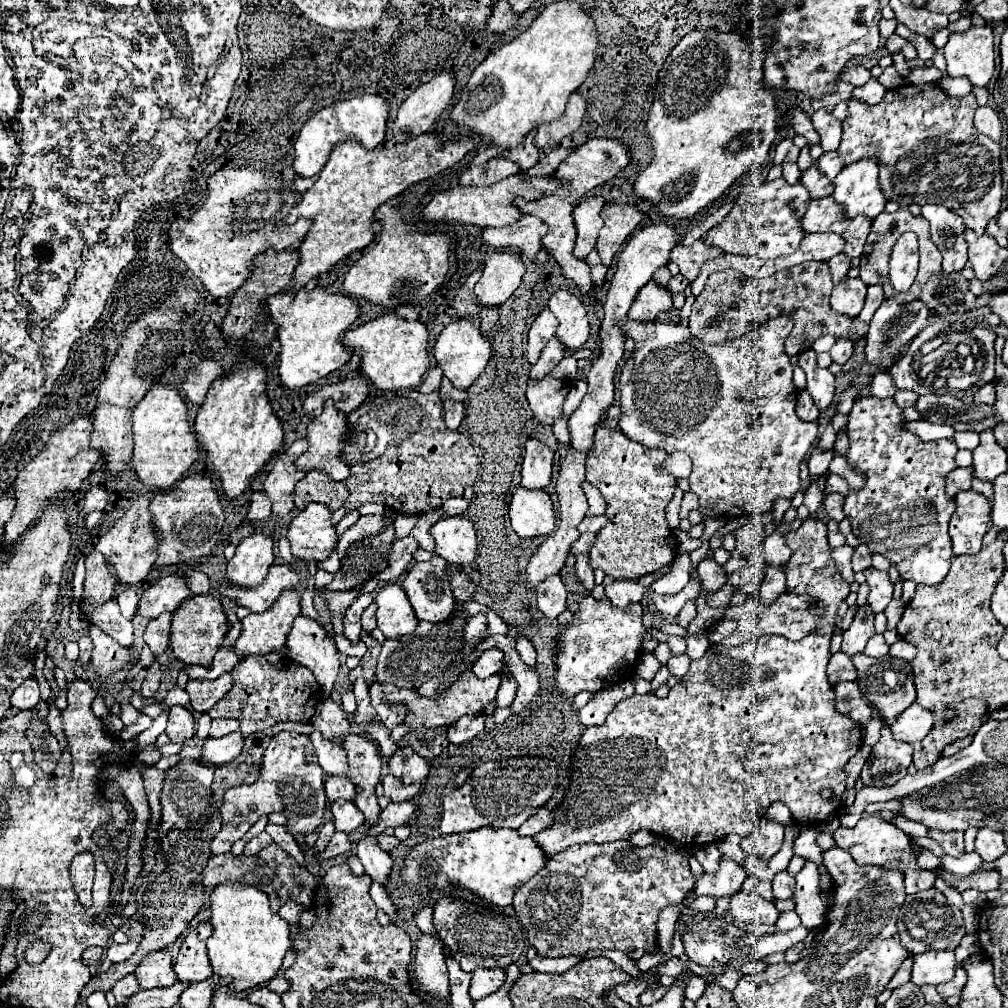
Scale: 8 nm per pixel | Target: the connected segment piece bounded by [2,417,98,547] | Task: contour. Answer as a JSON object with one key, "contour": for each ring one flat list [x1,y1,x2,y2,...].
{"contour":[[80,417,72,421,70,425,58,429,52,439,48,441,46,449,42,449,16,477,14,481,14,513,10,521,4,525,2,545,10,547,16,543,16,539,44,513,50,501,64,497,70,491,80,489,82,481,90,475,94,463,98,461,98,453,90,449,90,433,92,433,92,421,90,417]]}

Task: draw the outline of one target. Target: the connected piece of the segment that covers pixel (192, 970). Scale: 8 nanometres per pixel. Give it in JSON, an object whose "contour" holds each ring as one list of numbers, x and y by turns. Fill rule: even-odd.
{"contour":[[202,923,192,933,186,935,186,939,180,947,176,965,174,965,178,981,194,985,212,975,210,961,206,955,206,939,210,937,210,931,212,931,210,925]]}

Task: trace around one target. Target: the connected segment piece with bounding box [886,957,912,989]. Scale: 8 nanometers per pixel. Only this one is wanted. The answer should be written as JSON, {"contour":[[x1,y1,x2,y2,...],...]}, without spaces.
{"contour":[[908,957,908,959,900,965,900,969,898,969,898,971,894,973,894,977,888,981,886,989,896,989,896,987,908,983,908,981,910,981,910,969,912,969,912,957]]}

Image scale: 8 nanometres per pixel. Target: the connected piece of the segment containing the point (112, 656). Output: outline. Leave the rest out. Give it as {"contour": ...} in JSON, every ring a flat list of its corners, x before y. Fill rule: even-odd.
{"contour":[[90,625,88,633,94,643,90,667,96,675,114,675,120,669,124,669,126,665,138,663,138,659,134,659,132,647,120,645,118,641,114,641,112,637,108,637,100,629,96,629,96,625]]}

